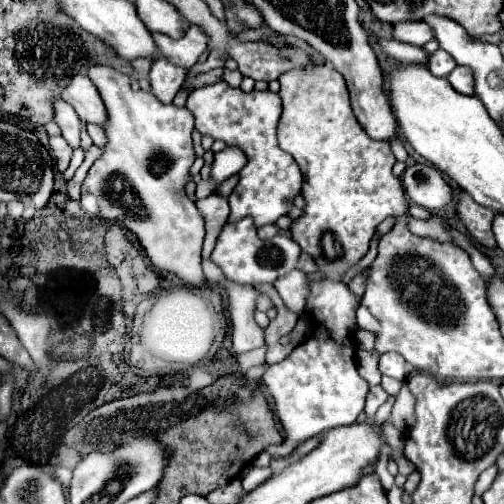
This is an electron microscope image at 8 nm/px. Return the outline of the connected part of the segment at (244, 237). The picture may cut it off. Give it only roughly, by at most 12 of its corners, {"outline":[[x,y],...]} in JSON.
{"outline":[[252,218],[226,222],[212,260],[238,284],[296,268],[288,236],[260,240]]}

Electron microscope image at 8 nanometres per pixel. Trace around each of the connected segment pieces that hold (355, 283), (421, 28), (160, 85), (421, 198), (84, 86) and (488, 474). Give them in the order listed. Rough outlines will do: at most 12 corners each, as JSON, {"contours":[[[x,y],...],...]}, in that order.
{"contours":[[[368,268],[350,280],[350,290],[362,296],[366,290]],[[424,22],[394,24],[392,38],[414,46],[432,40]],[[164,56],[152,64],[150,90],[170,104],[188,72]],[[430,164],[404,172],[408,196],[430,212],[452,202],[452,188]],[[76,74],[62,98],[80,120],[104,126],[106,108],[96,86]],[[496,464],[484,470],[475,484],[474,495],[481,496],[491,486]]]}

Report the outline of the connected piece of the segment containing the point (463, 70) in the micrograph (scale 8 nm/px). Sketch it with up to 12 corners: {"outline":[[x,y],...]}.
{"outline":[[468,66],[450,72],[448,82],[460,94],[474,94]]}

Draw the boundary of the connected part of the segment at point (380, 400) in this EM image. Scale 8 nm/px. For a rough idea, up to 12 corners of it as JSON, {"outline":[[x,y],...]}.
{"outline":[[380,386],[370,388],[366,398],[366,416],[374,418],[376,410],[388,400]]}

